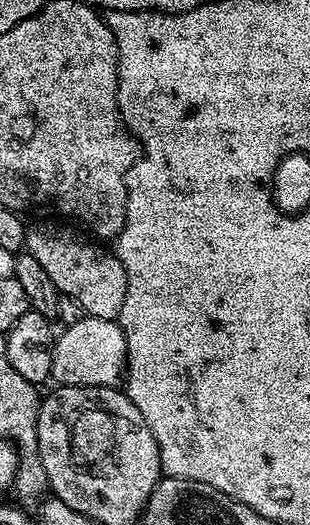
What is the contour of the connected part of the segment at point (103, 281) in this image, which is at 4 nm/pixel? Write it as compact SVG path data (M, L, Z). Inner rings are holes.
M64 225L31 226L25 234L25 246L45 268L61 294L80 301L87 316L117 320L128 286L125 268L115 252L106 251L92 243L91 238L84 237Z

